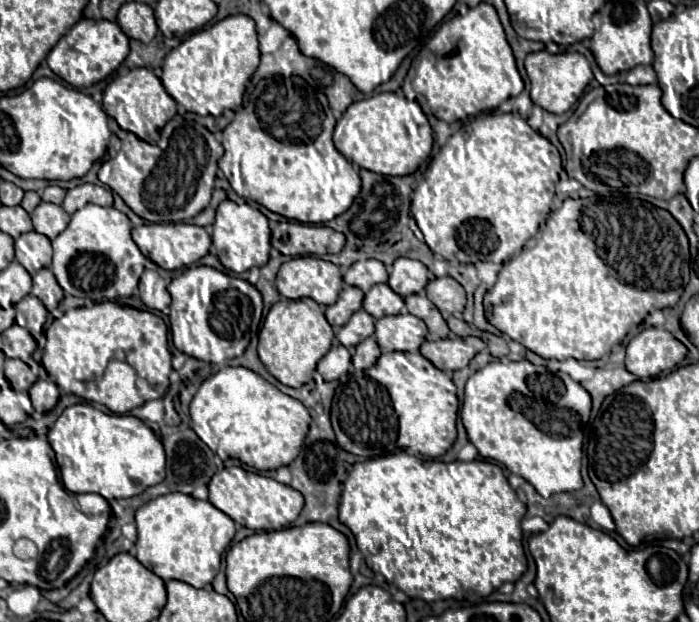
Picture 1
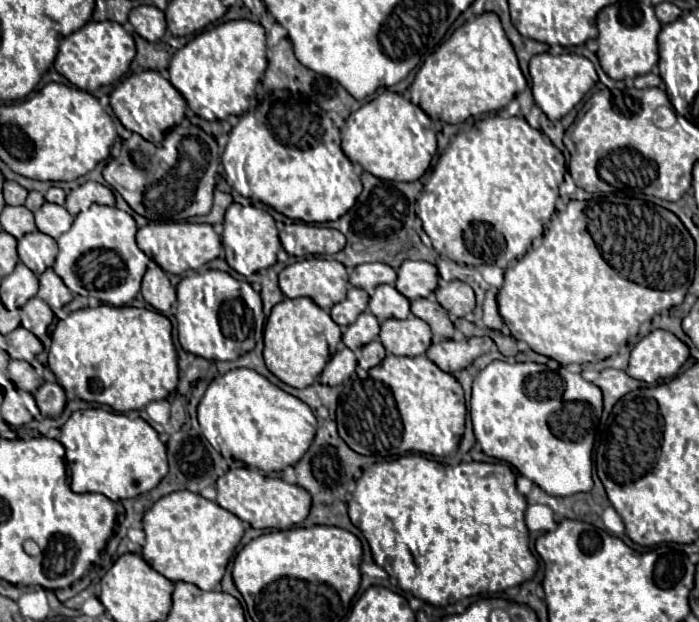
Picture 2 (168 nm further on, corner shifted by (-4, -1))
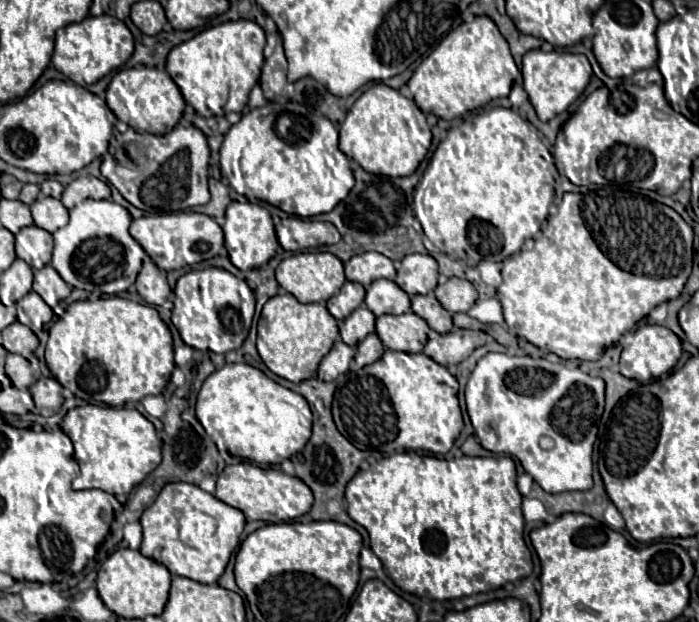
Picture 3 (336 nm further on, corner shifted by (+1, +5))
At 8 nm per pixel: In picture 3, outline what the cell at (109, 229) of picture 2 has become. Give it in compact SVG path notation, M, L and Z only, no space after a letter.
M86 199L70 211L68 225L54 233L52 267L70 287L84 291L98 289L106 295L124 293L136 281L146 255L138 241L134 241L134 237L128 233L130 221L132 217L122 205L110 199Z

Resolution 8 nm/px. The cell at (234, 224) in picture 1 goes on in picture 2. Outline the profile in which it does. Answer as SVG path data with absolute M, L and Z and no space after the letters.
M239 203L229 205L229 209L225 213L221 243L223 243L223 249L227 253L225 259L227 259L229 267L245 277L251 273L257 273L261 269L271 267L277 261L277 251L282 249L279 237L277 237L275 221L270 213L265 209L257 209L253 205L243 207Z

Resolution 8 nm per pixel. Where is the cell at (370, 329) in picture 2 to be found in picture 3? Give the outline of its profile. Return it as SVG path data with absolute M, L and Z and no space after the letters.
M358 307L350 317L346 317L340 325L340 335L346 345L358 345L366 339L366 335L374 333L374 313L366 307Z

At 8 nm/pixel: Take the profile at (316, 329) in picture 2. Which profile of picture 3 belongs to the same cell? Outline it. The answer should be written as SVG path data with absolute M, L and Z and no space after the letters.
M284 293L272 297L260 315L258 321L258 353L264 365L292 383L300 383L304 379L316 377L316 369L322 357L332 349L338 339L338 325L334 317L330 317L324 303L300 303L294 295Z

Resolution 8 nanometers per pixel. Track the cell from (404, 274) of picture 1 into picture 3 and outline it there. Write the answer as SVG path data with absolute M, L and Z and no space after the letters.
M406 255L398 265L396 285L408 295L428 295L438 285L438 263L430 255Z

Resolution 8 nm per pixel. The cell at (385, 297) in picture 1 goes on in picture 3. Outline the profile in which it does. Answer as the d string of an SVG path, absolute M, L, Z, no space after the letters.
M378 279L366 291L366 307L376 317L384 315L384 313L400 315L410 309L410 297L406 297L406 293L402 293L402 289L398 289L398 285L394 285L394 281Z

